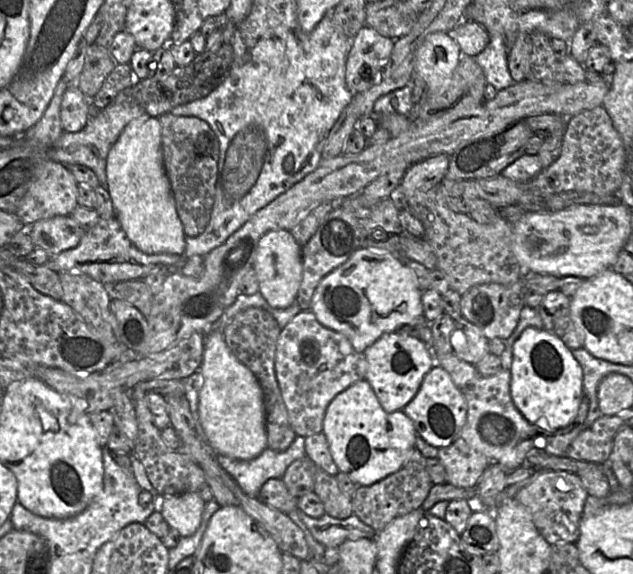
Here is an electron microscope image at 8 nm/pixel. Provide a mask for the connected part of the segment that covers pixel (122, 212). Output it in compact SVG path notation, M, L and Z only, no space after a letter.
M144 114L125 126L109 150L106 174L115 216L129 240L147 254L183 255L186 235L164 167L159 117Z

